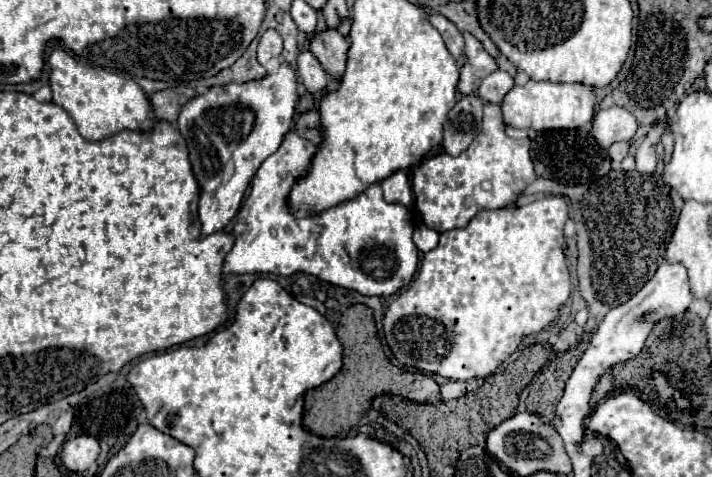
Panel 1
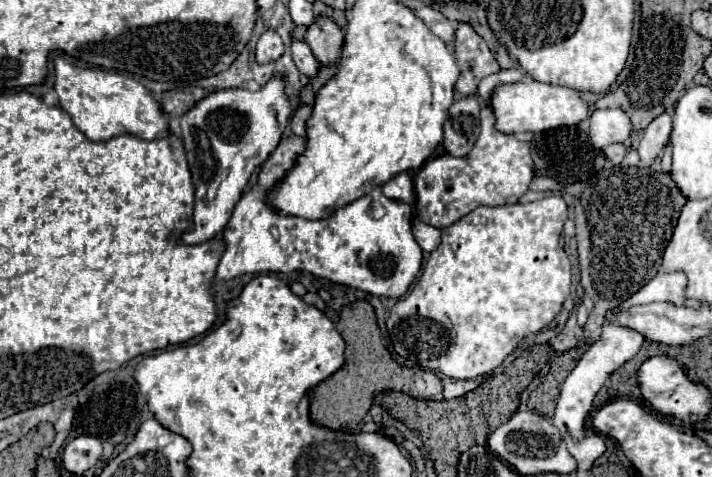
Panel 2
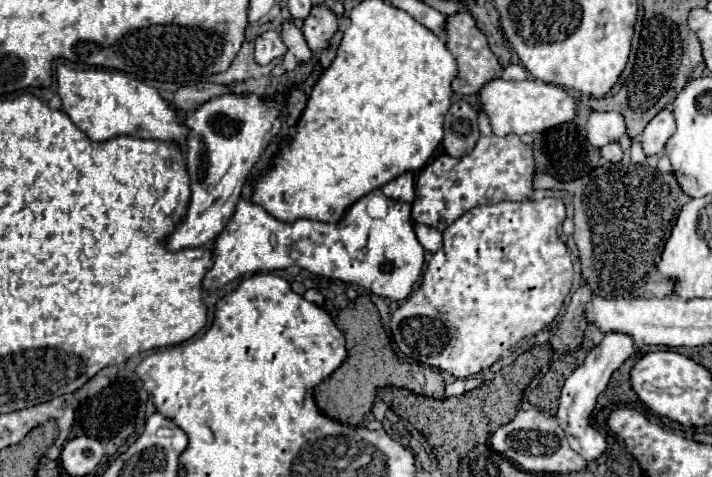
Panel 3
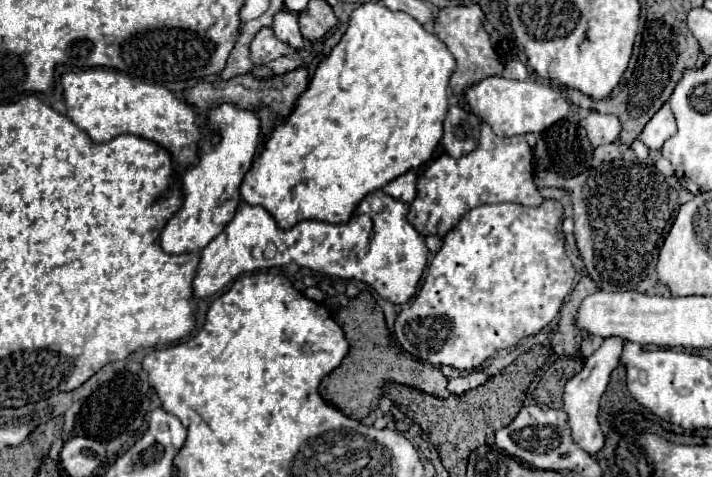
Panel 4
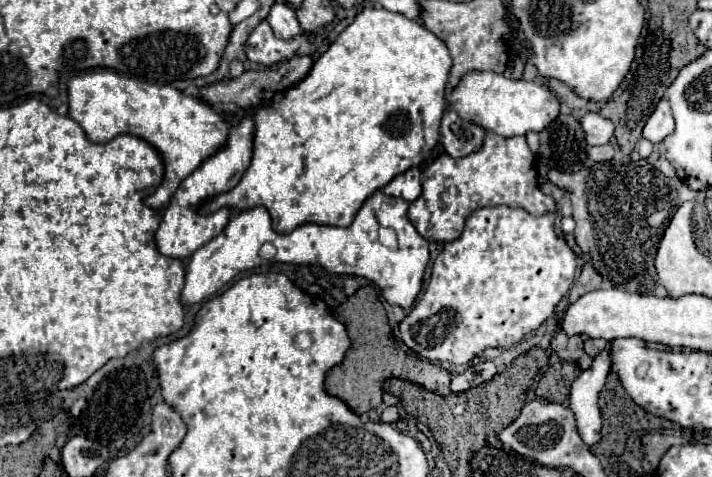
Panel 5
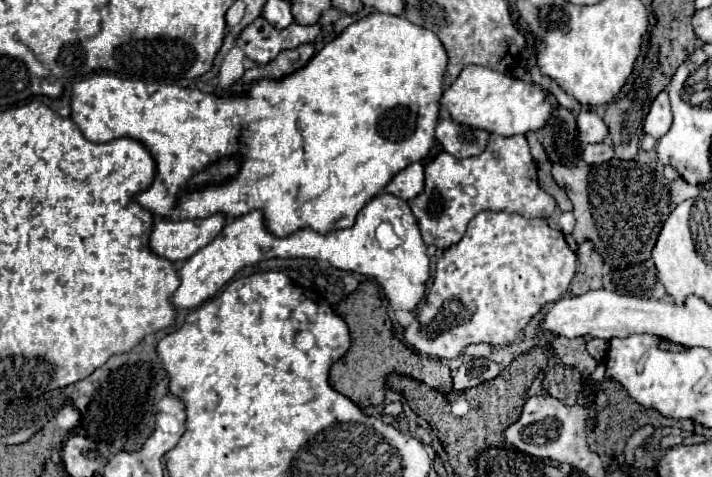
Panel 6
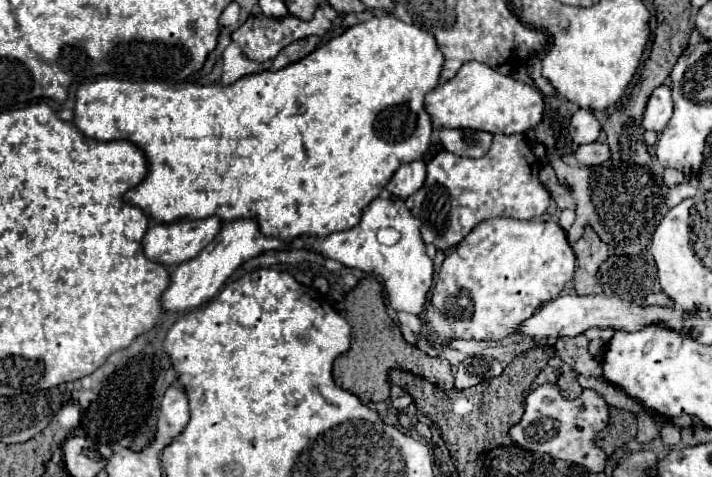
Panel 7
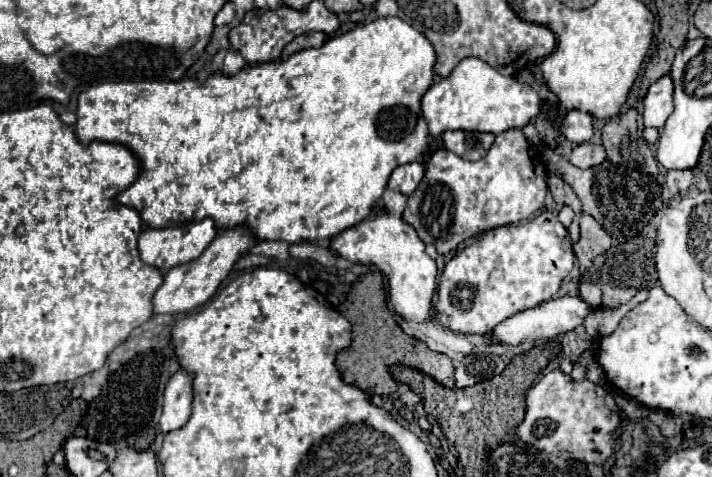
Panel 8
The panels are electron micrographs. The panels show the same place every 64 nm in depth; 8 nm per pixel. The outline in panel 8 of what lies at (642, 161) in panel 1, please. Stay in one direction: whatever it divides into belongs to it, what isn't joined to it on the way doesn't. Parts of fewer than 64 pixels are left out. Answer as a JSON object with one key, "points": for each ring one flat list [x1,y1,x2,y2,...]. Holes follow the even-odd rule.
{"points":[[662,76,658,82,654,82,644,96,644,126,650,128,662,128,668,116,672,114,672,80,670,76]]}

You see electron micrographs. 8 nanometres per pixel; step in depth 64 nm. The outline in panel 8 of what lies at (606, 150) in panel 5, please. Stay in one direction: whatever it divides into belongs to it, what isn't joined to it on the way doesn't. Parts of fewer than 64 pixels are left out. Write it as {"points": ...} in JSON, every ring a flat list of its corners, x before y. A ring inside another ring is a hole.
{"points":[[590,142,574,146,570,156,570,162,578,168,592,168,602,164,604,160,606,160,606,150,600,144,590,144]]}

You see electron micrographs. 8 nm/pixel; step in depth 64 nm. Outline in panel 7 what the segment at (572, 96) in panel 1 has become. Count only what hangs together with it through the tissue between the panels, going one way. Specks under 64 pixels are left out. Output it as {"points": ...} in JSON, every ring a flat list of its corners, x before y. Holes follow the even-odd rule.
{"points":[[466,62,458,74,450,80,440,84,434,92,426,96,426,110,432,116,434,128,448,126,448,128,472,128,472,130,484,130,490,134,524,134,532,128,536,128,542,122,544,116,544,94,520,80,514,80,510,76,504,76,496,70,492,70,486,64,480,62]]}

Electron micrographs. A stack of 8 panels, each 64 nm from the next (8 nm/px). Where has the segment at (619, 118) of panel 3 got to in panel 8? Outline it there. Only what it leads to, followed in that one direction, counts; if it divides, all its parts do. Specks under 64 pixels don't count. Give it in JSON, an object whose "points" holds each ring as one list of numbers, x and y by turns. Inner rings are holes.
{"points":[[570,110,564,118,564,136,574,144,588,142,594,136,594,118,582,110]]}

